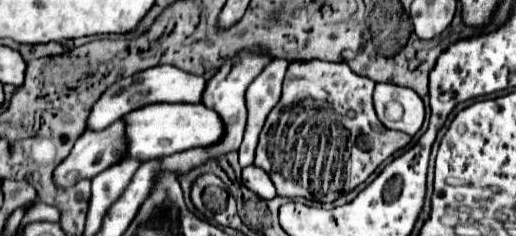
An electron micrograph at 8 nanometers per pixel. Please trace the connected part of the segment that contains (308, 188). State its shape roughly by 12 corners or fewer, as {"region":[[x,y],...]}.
{"region":[[290,63],[254,165],[332,203],[412,139],[374,81]]}

